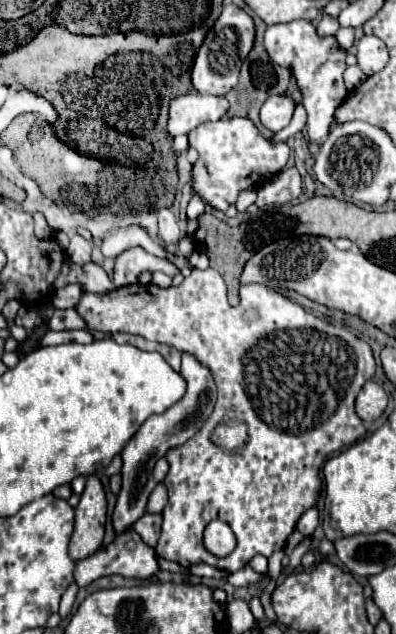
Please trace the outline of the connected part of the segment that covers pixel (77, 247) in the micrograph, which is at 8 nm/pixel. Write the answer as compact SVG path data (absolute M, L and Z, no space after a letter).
M72 236L70 244L68 244L68 256L72 262L76 264L86 264L90 260L90 248L92 244L88 240L84 240L82 236Z

